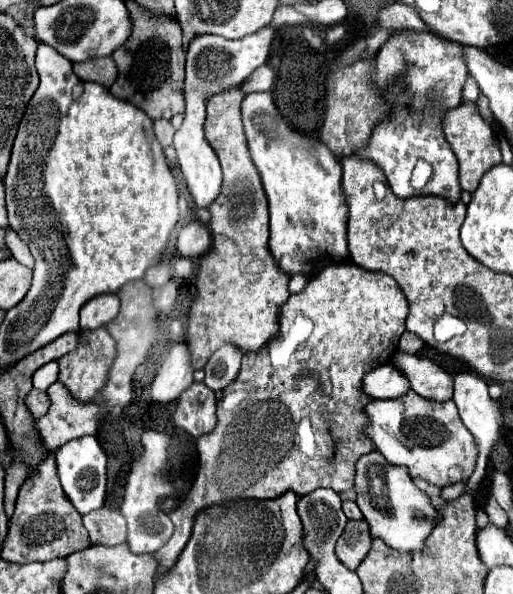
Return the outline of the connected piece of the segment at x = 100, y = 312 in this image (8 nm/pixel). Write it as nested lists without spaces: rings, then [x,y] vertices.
[[[101,294],[81,308],[81,330],[95,330],[109,324],[119,312],[117,294]]]

